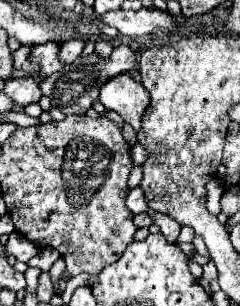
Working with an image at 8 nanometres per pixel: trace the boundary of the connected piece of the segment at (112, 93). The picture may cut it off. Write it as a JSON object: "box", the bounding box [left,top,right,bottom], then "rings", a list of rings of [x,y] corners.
{"box":[101,74,149,132],"rings":[[[121,74],[111,78],[101,88],[101,104],[107,110],[117,112],[127,124],[133,126],[135,132],[141,130],[141,116],[149,106],[149,92],[143,84],[135,82],[129,74]]]}

